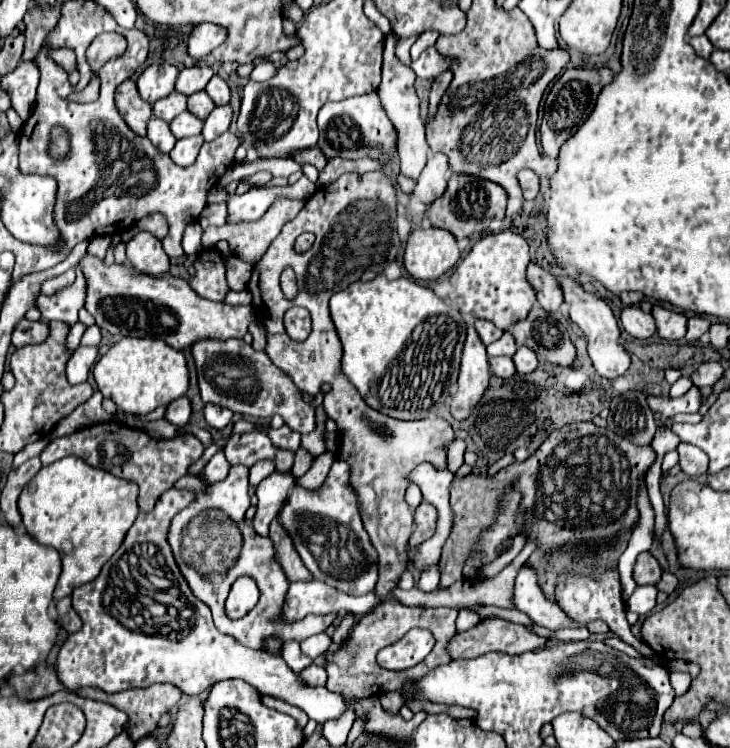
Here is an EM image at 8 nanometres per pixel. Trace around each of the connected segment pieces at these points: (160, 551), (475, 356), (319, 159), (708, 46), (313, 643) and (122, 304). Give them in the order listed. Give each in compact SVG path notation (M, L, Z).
M168 489L166 493L162 493L160 499L156 501L156 507L150 513L140 511L136 523L126 533L122 547L102 567L100 575L72 593L72 605L82 619L82 627L80 631L68 635L68 639L62 643L58 651L58 661L56 661L58 679L70 691L78 687L98 687L106 693L120 693L132 687L172 683L184 695L200 695L202 691L208 691L214 683L222 679L238 677L250 683L252 687L256 687L262 695L270 695L300 707L318 725L322 725L322 721L338 719L348 709L346 697L332 693L326 687L304 685L304 681L300 681L300 677L286 665L286 661L280 655L248 649L240 645L234 637L220 633L212 623L210 609L192 595L188 583L184 581L184 577L176 567L170 545L166 541L172 517L184 507L188 507L192 499L194 493L186 489L180 491Z
M468 327L468 337L462 353L462 367L458 375L458 391L452 395L450 413L456 421L464 421L480 405L490 385L490 365L486 347L482 345L474 327Z
M316 147L316 149L304 149L298 150L292 153L292 157L295 161L298 161L300 165L304 165L304 163L310 163L310 165L314 165L318 171L320 169L324 169L324 165L326 165L326 157L324 157L324 153L320 151L320 147Z
M706 35L692 37L688 43L690 43L690 45L692 45L692 49L696 51L696 55L700 55L702 59L708 59L708 57L710 57L710 53L714 51L714 47L712 47L712 43L708 41L708 37L706 37Z
M318 633L318 635L312 635L306 641L302 641L302 651L308 657L316 659L318 655L322 655L330 647L330 643L332 643L332 639L330 639L328 633Z
M84 255L78 263L78 267L84 273L86 287L88 287L88 297L86 297L86 309L88 313L96 319L96 325L104 331L108 331L114 337L152 337L152 339L162 339L164 343L172 345L174 349L184 349L190 347L198 339L242 339L248 331L248 325L254 319L254 309L252 305L226 305L226 303L216 303L200 297L184 279L180 277L152 277L146 273L136 271L132 265L122 265L122 263L112 263L106 265L104 259L96 255Z

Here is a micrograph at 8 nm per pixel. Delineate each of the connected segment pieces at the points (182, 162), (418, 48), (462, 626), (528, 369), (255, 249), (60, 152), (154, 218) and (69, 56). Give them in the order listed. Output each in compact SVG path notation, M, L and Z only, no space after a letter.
M202 135L180 139L180 141L176 141L174 149L170 151L170 159L176 165L180 165L180 167L188 167L188 165L192 165L196 161L202 143L204 143L204 137Z
M426 31L426 33L422 33L422 35L420 35L420 39L418 39L418 41L412 45L412 49L410 49L412 59L418 59L418 57L420 57L420 53L422 53L424 49L434 47L434 45L436 45L436 37L440 37L436 31Z
M462 609L458 613L458 619L456 619L456 629L458 631L468 631L472 627L476 627L480 623L480 617L474 613L474 611L468 611L468 609Z
M518 347L516 355L512 357L514 363L516 363L516 369L518 373L532 373L538 365L538 359L536 359L536 353L528 347Z
M278 197L278 201L274 201L274 205L270 205L270 209L268 209L258 221L254 221L254 223L208 227L208 229L204 231L204 235L202 235L202 245L204 245L204 247L212 247L212 245L216 245L218 241L224 239L224 241L228 241L232 253L234 253L238 259L242 259L242 261L254 265L254 263L258 263L258 261L264 257L264 253L268 251L270 243L272 243L274 237L280 233L280 229L282 229L288 221L292 221L292 219L298 215L298 211L306 205L306 201L308 201L308 199L288 199L288 197Z
M56 127L52 129L52 139L50 139L50 147L48 147L50 155L54 157L68 157L68 133L64 133L64 129Z
M150 213L148 217L140 219L132 229L124 231L124 233L122 233L122 241L128 243L130 237L134 237L134 235L140 233L140 231L148 231L148 233L152 233L154 237L164 239L168 234L168 224L162 213Z
M52 49L52 53L48 53L60 67L64 67L70 73L70 83L76 85L78 83L78 71L76 71L76 55L72 53L72 49Z

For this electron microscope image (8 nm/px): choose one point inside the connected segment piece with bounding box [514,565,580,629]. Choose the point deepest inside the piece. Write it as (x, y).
(528, 597)

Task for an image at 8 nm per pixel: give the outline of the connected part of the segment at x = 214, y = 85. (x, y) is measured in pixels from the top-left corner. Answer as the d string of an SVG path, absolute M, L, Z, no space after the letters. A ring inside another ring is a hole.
M214 75L210 79L210 83L206 85L206 93L210 95L210 99L216 103L216 105L228 105L230 101L230 89L226 85L226 81L218 75Z

